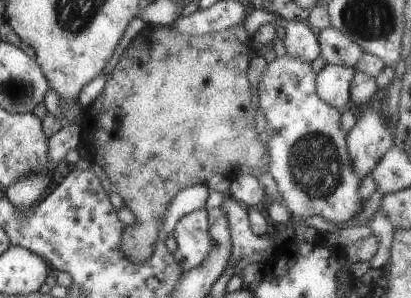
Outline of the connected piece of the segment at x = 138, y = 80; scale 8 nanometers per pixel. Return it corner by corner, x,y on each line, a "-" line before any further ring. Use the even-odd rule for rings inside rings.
243,22
237,23
229,29
205,35
177,33
172,26
168,25
147,25
131,40
129,46
125,48
119,64
109,74
105,88
98,99
87,108
84,108
79,123
82,133
81,145
86,150
91,161
105,171
105,174
112,183
112,187
121,195
125,206
129,207
129,210
135,215
135,224
133,226
125,226
122,231
120,252
124,254
125,259
137,265
150,260
150,257
154,254
154,246
158,242
158,233
160,225
164,220
164,215
171,205
173,198
176,198
176,195
181,190
194,185
205,184
207,179
215,174
220,174
229,180
233,180
240,175
253,175
257,177
267,169
269,157
266,152
265,143
263,142
264,136
259,137
256,132
256,111
252,106
252,86
248,80
248,70
251,60
255,55
257,55
257,52
254,48
254,42
245,30

